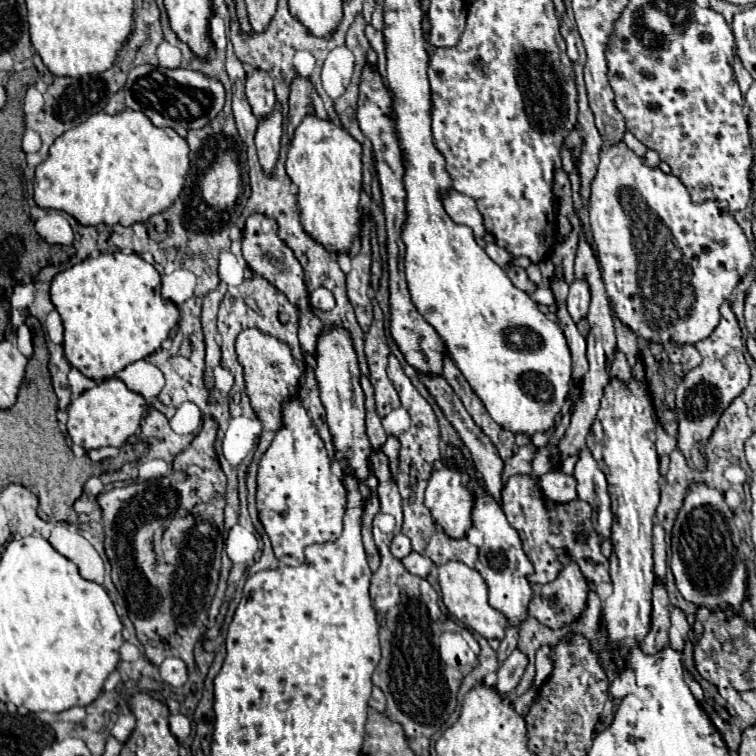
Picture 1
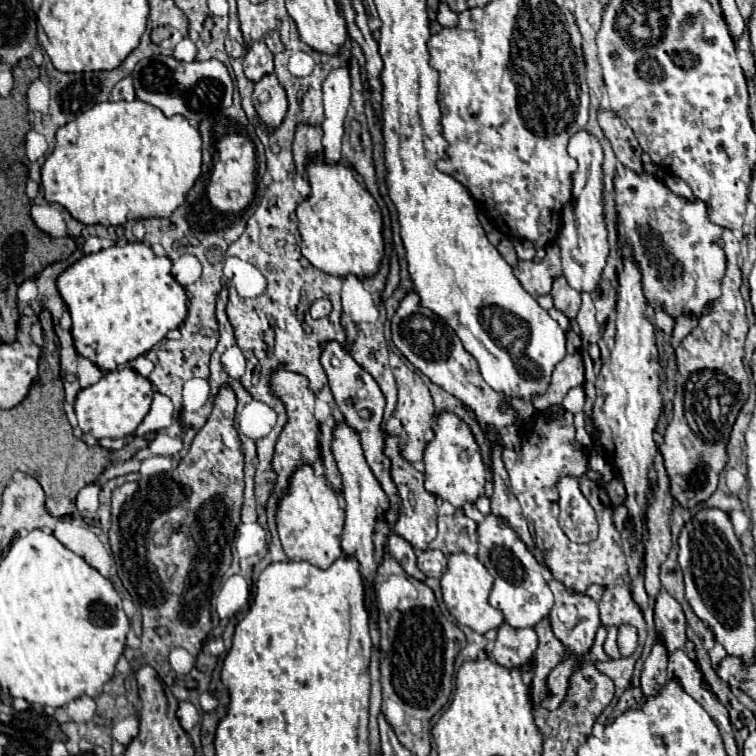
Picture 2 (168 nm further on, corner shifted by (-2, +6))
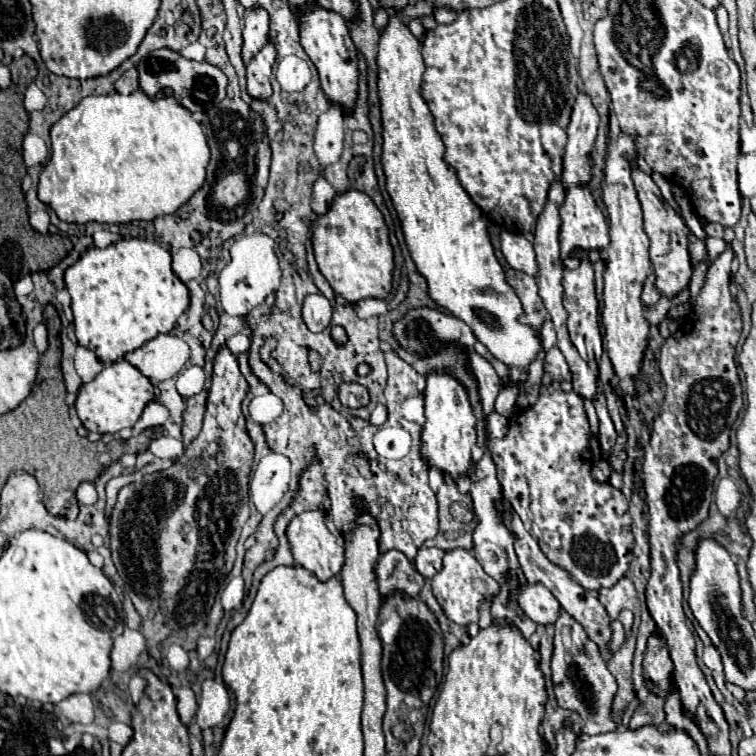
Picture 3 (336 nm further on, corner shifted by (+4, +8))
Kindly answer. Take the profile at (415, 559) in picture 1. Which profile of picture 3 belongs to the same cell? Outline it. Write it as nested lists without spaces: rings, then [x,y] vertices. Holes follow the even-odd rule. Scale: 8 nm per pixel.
[[[422,546],[418,550],[414,566],[424,578],[432,578],[434,574],[438,574],[442,570],[442,556],[444,556],[444,550]]]

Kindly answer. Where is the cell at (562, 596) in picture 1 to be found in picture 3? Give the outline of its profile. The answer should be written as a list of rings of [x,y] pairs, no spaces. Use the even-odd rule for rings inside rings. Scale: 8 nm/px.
[[[564,610],[556,620],[556,636],[554,636],[554,656],[552,656],[552,682],[558,706],[574,710],[582,716],[582,732],[584,734],[604,734],[614,732],[618,724],[612,718],[612,700],[618,692],[618,684],[614,676],[608,672],[606,662],[602,660],[598,646],[586,636],[584,628],[568,616]]]

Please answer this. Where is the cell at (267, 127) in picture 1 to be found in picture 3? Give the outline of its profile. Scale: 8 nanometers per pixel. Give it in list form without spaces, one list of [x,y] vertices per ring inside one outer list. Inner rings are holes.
[[[268,38],[266,46],[246,64],[248,72],[248,94],[254,98],[266,100],[272,94],[270,76],[272,76],[272,64],[276,60],[276,48],[272,40]]]

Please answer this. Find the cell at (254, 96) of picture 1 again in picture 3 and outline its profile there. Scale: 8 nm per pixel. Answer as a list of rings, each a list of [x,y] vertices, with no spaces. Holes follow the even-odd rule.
[[[246,8],[242,12],[242,20],[244,20],[242,56],[244,56],[244,62],[248,62],[264,46],[264,40],[268,38],[270,16],[264,8]]]

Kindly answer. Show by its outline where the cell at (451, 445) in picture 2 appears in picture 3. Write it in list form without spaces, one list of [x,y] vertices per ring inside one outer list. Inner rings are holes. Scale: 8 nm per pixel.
[[[430,372],[426,378],[424,402],[426,424],[422,428],[422,454],[428,464],[444,468],[444,472],[448,472],[450,478],[456,480],[458,476],[464,476],[468,472],[468,464],[472,460],[470,450],[476,444],[476,418],[466,388],[448,374]]]

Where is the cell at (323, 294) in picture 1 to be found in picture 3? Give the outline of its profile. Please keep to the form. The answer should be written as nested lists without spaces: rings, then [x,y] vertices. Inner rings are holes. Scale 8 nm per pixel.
[[[312,294],[304,300],[302,316],[312,332],[322,332],[332,322],[332,302],[324,294]]]

